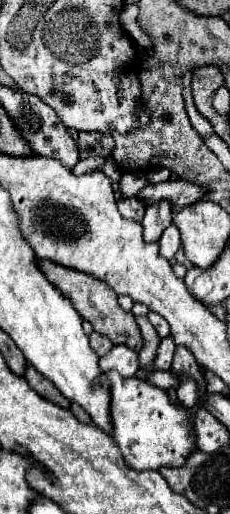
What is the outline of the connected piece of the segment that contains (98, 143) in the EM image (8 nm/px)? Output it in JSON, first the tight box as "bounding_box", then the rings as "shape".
{"bounding_box":[70,131,114,159],"shape":[[[70,131],[70,135],[78,141],[80,159],[86,159],[86,157],[106,157],[114,149],[114,139],[110,135],[88,133],[88,131]]]}

